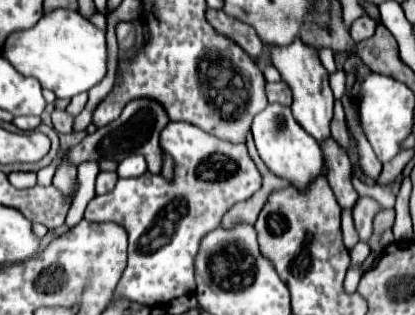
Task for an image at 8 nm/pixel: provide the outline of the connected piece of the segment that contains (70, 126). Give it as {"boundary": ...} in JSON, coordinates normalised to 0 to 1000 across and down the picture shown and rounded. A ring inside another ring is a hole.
{"boundary":[[[130,349],[125,394],[130,394],[135,419],[149,419],[149,425],[178,419],[178,368],[169,368],[159,349]]]}

